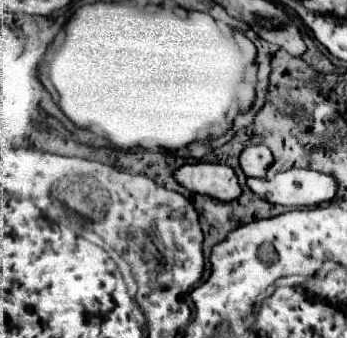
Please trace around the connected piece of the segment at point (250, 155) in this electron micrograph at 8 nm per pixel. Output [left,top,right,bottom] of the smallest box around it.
[239,145,273,177]

